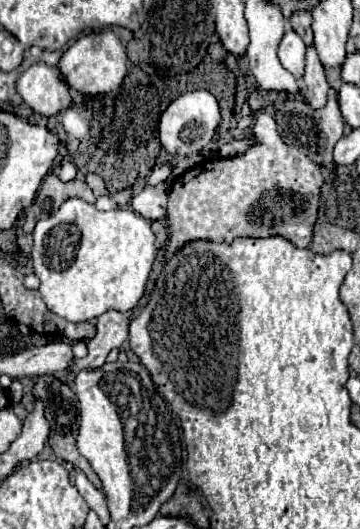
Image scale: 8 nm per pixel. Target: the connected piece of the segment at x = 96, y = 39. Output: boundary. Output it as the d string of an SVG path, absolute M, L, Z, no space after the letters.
M101 30L77 38L73 46L61 56L59 70L71 88L75 88L81 94L97 96L111 92L113 88L117 88L117 84L121 84L127 72L127 62L129 58L125 54L125 48L121 40L113 34L113 30Z

